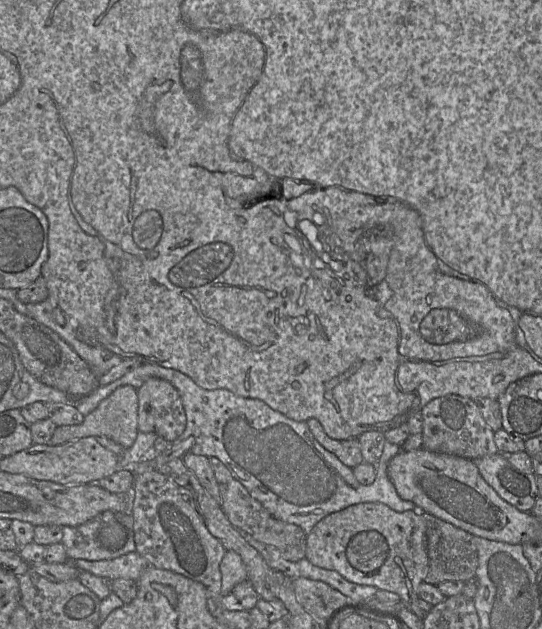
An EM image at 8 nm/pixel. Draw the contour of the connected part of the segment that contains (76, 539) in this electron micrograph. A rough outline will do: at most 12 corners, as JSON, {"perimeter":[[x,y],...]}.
{"perimeter":[[130,512],[64,526],[69,561],[136,551]]}

